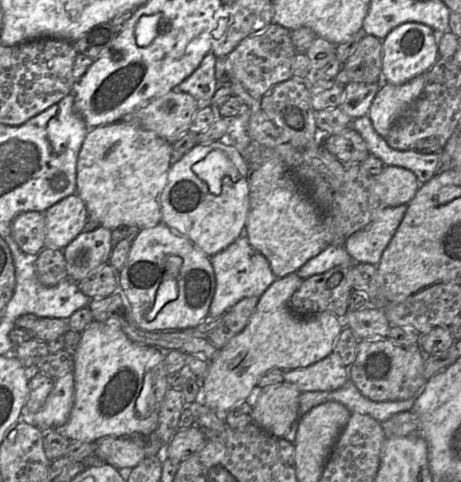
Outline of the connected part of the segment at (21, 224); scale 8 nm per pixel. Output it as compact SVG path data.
M20 213L12 221L11 231L19 248L29 257L37 256L46 246L46 222L43 213Z

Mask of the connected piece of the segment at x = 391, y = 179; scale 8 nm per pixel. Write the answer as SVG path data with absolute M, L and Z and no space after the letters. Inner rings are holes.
M384 166L375 177L375 192L382 206L408 205L419 188L416 175L400 166Z

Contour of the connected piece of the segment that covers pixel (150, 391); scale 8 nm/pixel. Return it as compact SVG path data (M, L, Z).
M108 318L105 321L93 320L92 322L90 322L87 325L87 327L82 332L80 332L80 334L81 334L81 340L80 340L78 348L74 354L74 369L73 369L73 374L74 374L74 402L73 402L73 406L72 406L72 409L70 411L69 418L68 418L67 422L65 423L65 425L62 428L55 428L55 429L58 429L58 432L63 434L69 440L82 441L82 442L96 442L97 440L99 440L105 436L148 436L157 427L161 405L162 405L164 396L166 394L166 391L169 388L168 383L167 383L167 376L168 375L166 374L166 370L164 367L165 352L163 352L163 351L161 351L155 347L152 347L152 346L142 345L142 344L138 344L138 343L133 342L125 334L125 332L122 330L121 324L120 324L119 320L116 318Z

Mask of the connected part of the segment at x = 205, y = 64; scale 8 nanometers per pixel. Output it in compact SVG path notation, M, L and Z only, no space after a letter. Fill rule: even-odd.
M212 52L207 53L199 67L174 88L197 99L199 109L210 106L210 102L218 88L218 82L215 78L216 60L217 57Z

